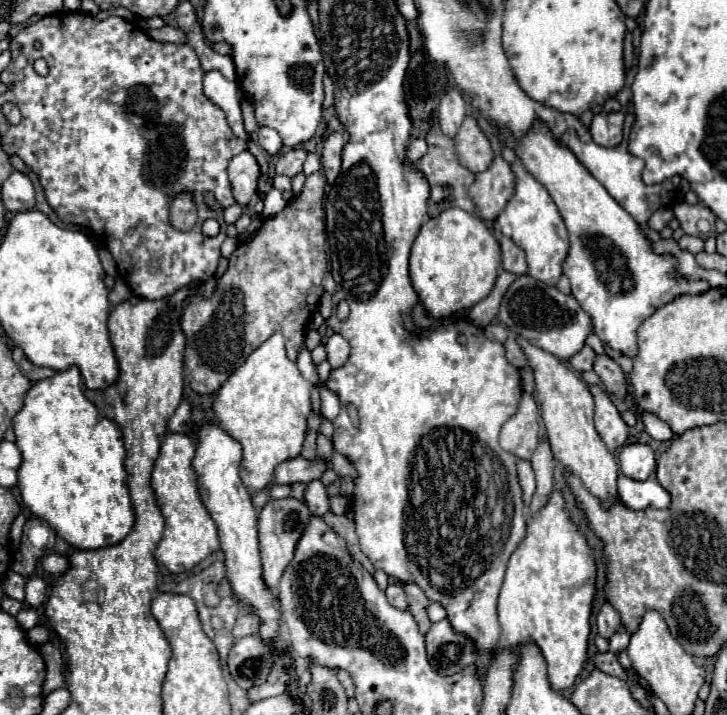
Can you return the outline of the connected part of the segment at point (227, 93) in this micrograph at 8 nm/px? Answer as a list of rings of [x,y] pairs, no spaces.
[[[211,70],[211,72],[205,72],[205,76],[203,76],[203,94],[215,106],[219,106],[225,112],[233,134],[239,136],[241,140],[249,142],[249,134],[245,132],[243,120],[241,120],[241,108],[239,108],[239,98],[237,98],[237,84],[227,80],[221,72]]]

